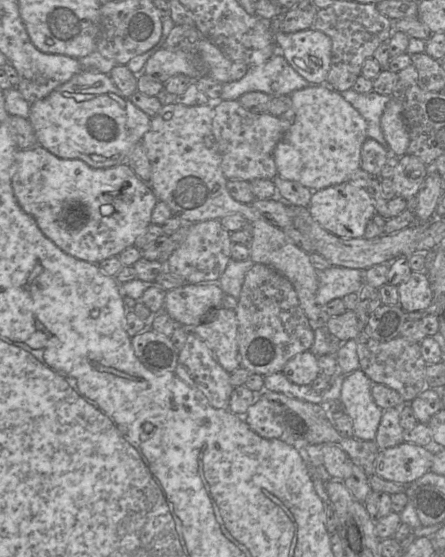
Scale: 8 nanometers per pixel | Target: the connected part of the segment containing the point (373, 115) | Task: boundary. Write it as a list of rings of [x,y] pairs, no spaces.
[[[352,88],[342,91],[340,94],[366,120],[368,138],[381,142],[385,147],[390,147],[384,138],[380,125],[380,119],[386,104],[391,99],[391,96],[380,95],[374,91],[368,93],[358,93]]]

